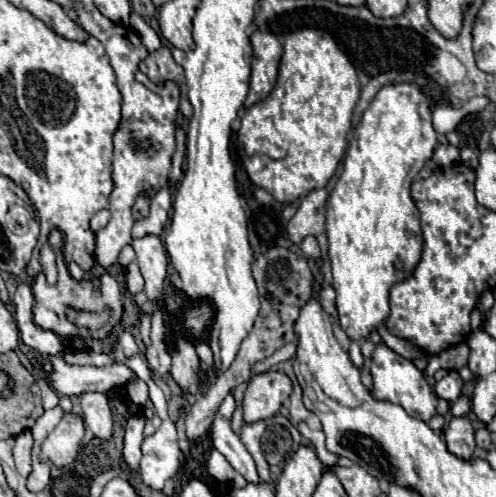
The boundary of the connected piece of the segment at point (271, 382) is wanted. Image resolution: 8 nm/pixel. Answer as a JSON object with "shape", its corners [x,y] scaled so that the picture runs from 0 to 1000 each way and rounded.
{"shape":[[[544,744],[512,757],[492,789],[492,809],[488,809],[492,849],[508,853],[556,837],[569,809],[585,797],[585,789],[589,789],[589,769],[577,753]]]}

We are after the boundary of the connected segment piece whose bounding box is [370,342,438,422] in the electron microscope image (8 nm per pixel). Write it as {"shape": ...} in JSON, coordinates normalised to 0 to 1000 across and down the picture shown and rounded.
{"shape":[[[774,688],[762,692],[758,704],[754,704],[754,712],[750,712],[746,748],[750,748],[750,761],[754,761],[754,777],[750,777],[754,801],[782,805],[790,813],[815,817],[815,825],[823,825],[823,833],[831,833],[835,841],[847,841],[855,849],[863,849],[879,833],[883,797],[875,793],[875,785],[867,781],[867,773],[859,769],[855,753],[835,736],[831,724],[819,724],[819,720],[802,716]]]}

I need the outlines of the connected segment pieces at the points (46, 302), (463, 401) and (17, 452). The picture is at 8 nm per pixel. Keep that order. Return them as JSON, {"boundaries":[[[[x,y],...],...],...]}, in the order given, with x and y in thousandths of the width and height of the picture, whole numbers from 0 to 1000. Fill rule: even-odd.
{"boundaries":[[[[107,463],[99,475],[99,491],[109,503],[113,515],[113,539],[117,543],[117,567],[109,575],[101,575],[93,567],[93,555],[81,547],[73,559],[69,559],[69,571],[65,571],[65,588],[69,588],[69,648],[89,660],[89,664],[105,664],[113,668],[117,676],[149,676],[149,672],[169,672],[177,668],[177,676],[185,680],[210,680],[226,656],[242,644],[246,636],[246,604],[242,604],[242,588],[238,588],[238,567],[210,551],[202,555],[202,571],[198,575],[185,575],[185,563],[149,563],[129,531],[129,517],[125,513],[125,471],[117,463]],[[145,620],[145,624],[222,624],[222,644],[214,656],[206,656],[202,664],[177,664],[177,660],[165,660],[165,656],[153,656],[137,636],[133,636],[133,624]]],[[[927,797],[911,817],[907,817],[907,837],[911,841],[931,841],[948,829],[948,809],[940,797]]],[[[52,865],[32,877],[32,897],[28,897],[28,930],[32,946],[52,962],[65,946],[60,938],[60,901],[65,901],[65,873]]]]}

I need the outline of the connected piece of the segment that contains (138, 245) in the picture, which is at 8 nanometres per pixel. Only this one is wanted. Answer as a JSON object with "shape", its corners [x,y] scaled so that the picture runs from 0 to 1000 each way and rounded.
{"shape":[[[290,475],[266,487],[266,499],[274,507],[274,531],[282,535],[282,547],[294,563],[294,596],[302,604],[319,604],[331,579],[335,543],[339,543],[339,515],[331,503],[331,491],[315,475]]]}

